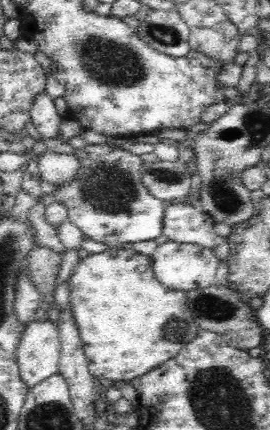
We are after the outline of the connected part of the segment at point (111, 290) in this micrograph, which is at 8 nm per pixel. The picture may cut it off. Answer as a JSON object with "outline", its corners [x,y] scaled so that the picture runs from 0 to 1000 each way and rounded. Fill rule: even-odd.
{"outline":[[[404,577],[381,584],[381,588],[337,591],[326,600],[300,605],[293,616],[274,623],[252,656],[259,665],[259,712],[267,714],[285,756],[296,765],[304,809],[315,819],[326,860],[348,879],[411,881],[422,888],[493,888],[507,879],[544,872],[556,863],[607,851],[630,835],[652,833],[656,826],[667,823],[667,816],[681,812],[685,802],[711,788],[722,788],[730,777],[744,770],[711,728],[693,723],[696,695],[689,679],[637,677],[622,667],[596,663],[596,658],[570,647],[567,623],[556,619],[556,598],[507,588],[493,577]]]}

